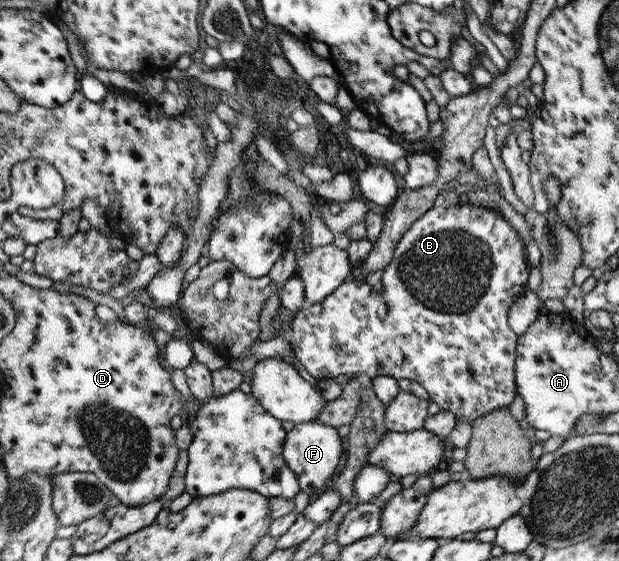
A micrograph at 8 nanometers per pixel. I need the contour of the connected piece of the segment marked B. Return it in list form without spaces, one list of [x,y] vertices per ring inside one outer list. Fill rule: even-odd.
[[[473,201],[461,202],[452,206],[433,207],[417,219],[394,249],[392,260],[385,267],[382,275],[382,290],[374,289],[366,282],[351,280],[343,282],[331,295],[323,301],[301,307],[291,321],[289,340],[292,351],[301,361],[308,373],[317,380],[330,380],[339,375],[353,374],[367,380],[389,375],[399,381],[403,378],[417,380],[428,393],[428,399],[435,401],[441,410],[454,413],[458,421],[473,422],[481,415],[487,415],[495,409],[509,407],[517,397],[515,383],[515,362],[518,335],[509,327],[509,308],[513,300],[527,289],[531,265],[527,256],[527,247],[523,244],[519,233],[513,229],[509,221],[505,221],[499,210],[485,208]]]

